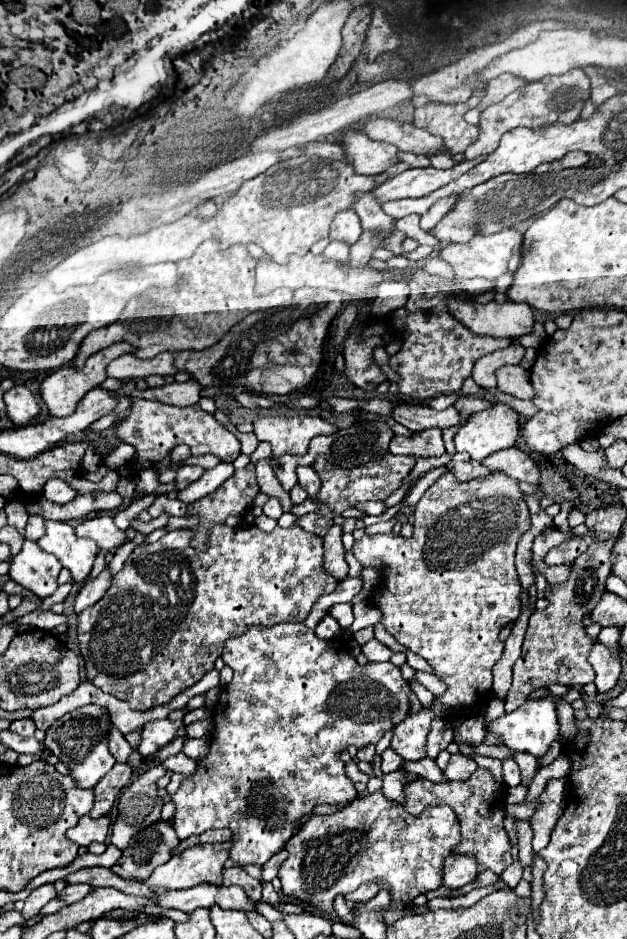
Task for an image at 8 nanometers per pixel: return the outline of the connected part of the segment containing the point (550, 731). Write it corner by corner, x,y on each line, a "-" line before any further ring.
547,695
543,699
537,699
537,701
525,701
515,711
505,713
503,717
499,717
495,721
485,721
485,729
487,729
487,733
497,733
509,749
527,751
539,759
547,753
549,745
559,737
557,701
559,701
559,697
555,697
555,695

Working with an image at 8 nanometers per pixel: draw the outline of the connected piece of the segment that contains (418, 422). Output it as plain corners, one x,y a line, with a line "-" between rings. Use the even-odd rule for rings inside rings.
409,403
395,405
391,417
411,431
423,431
431,427
445,429
461,423
461,415
455,407
449,407
445,411
435,411
427,405
409,405

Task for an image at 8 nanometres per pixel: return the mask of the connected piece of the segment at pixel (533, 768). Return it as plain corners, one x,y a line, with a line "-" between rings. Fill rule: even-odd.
515,753
513,759
521,769
521,785
527,787
531,783
531,779
535,777
535,773
537,773
537,759
529,757
527,753

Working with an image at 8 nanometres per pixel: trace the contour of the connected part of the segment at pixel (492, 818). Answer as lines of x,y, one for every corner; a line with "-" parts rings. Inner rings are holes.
477,769
467,781
449,781
449,783
433,783
427,779
415,779
405,789
405,811
411,815
421,815
425,807
435,805
449,805
459,821
461,821
461,843
451,851
453,855
469,855
477,861
477,873
493,871
495,875
501,875
511,863
511,845
507,839
507,833
503,829
503,797
505,795
505,783
499,783
493,779
489,769

